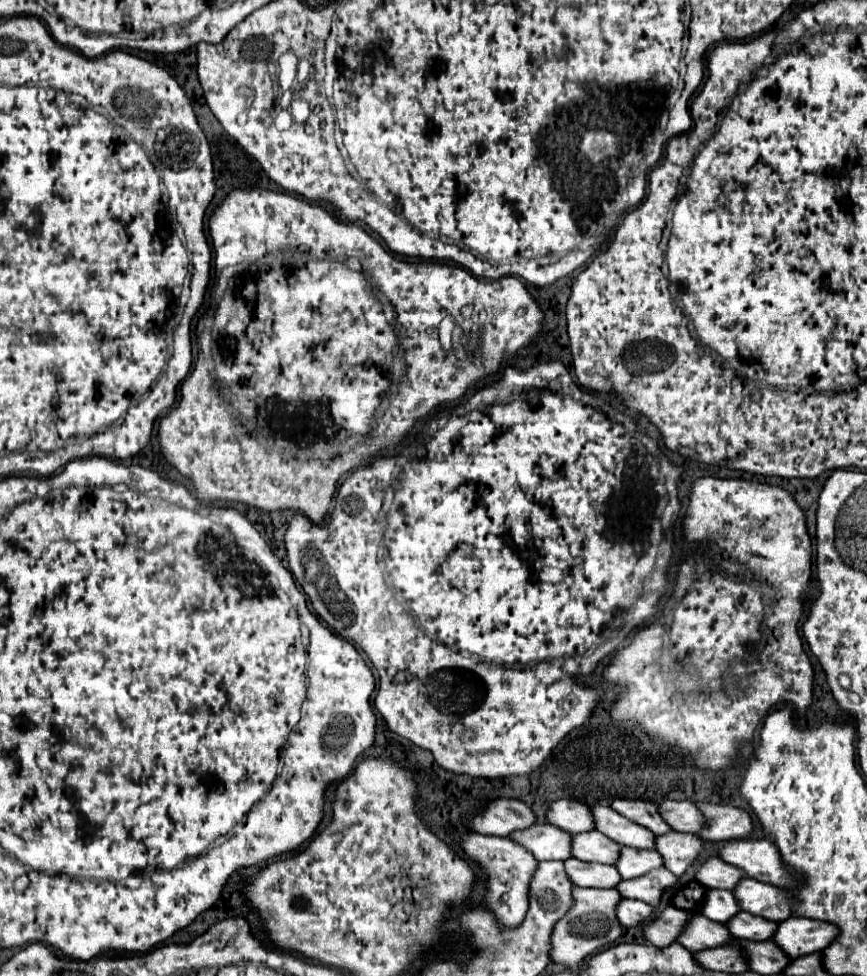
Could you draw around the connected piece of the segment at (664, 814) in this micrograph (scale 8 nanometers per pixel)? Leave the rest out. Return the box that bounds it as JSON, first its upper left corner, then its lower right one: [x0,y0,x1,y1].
[658,801,704,833]

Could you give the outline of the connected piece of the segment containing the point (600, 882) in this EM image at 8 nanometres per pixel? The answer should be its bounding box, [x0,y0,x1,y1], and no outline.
[564,859,620,887]

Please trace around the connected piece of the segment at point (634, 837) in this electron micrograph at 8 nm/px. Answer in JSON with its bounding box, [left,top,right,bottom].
[590,805,656,849]

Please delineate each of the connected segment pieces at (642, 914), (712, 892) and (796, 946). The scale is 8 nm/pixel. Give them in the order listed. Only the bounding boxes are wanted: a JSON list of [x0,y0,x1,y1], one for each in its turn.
[[616,899,654,927],[700,889,740,923],[772,919,838,959]]

